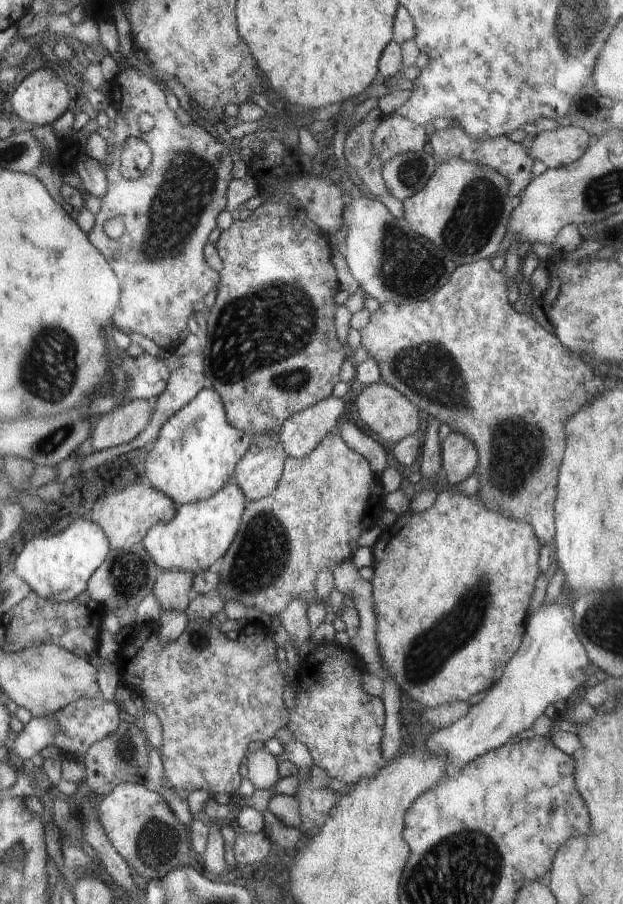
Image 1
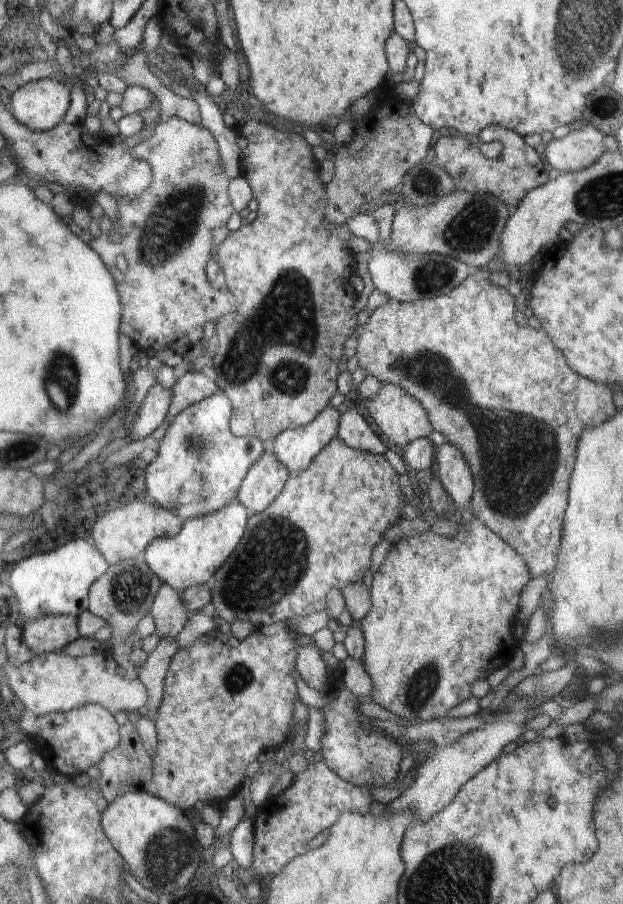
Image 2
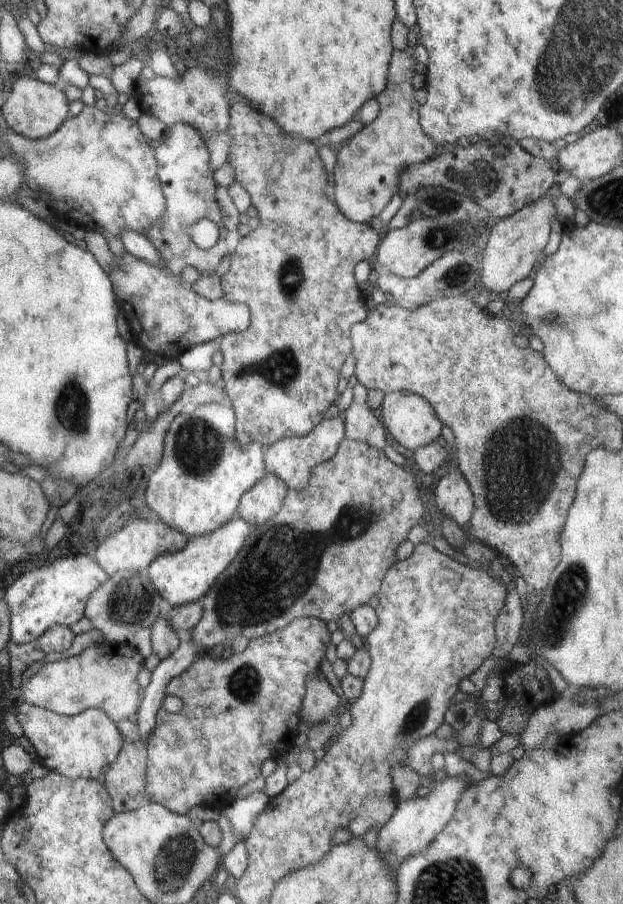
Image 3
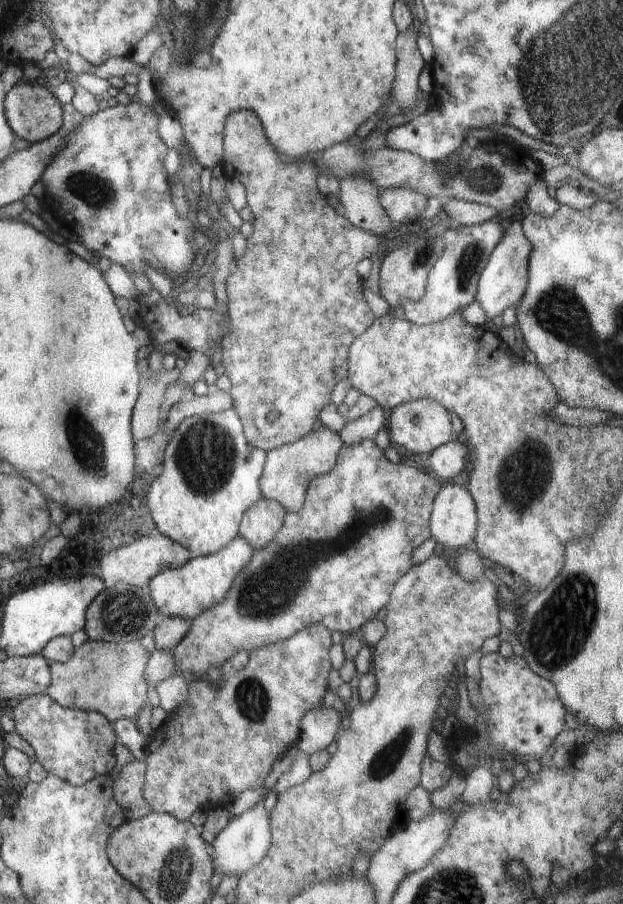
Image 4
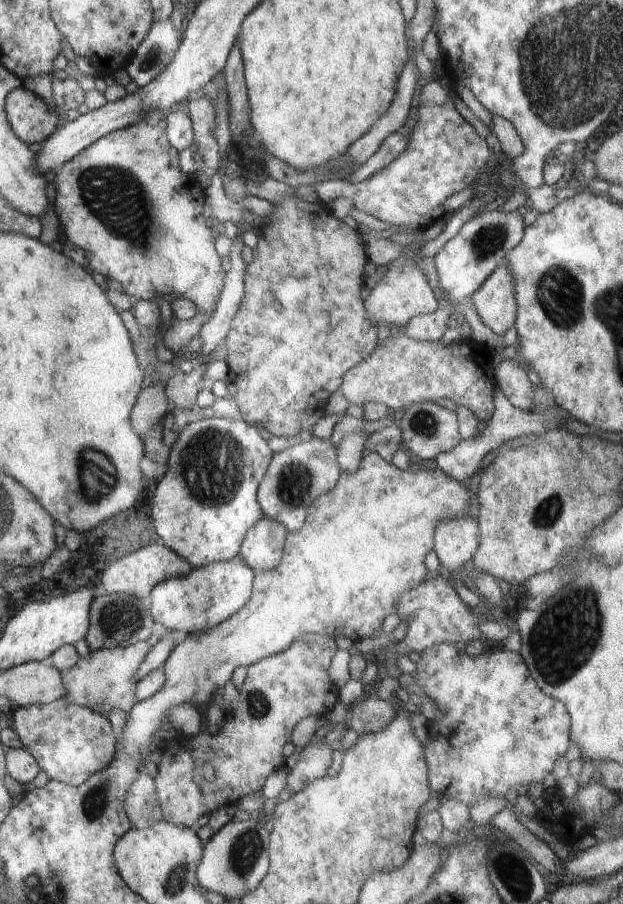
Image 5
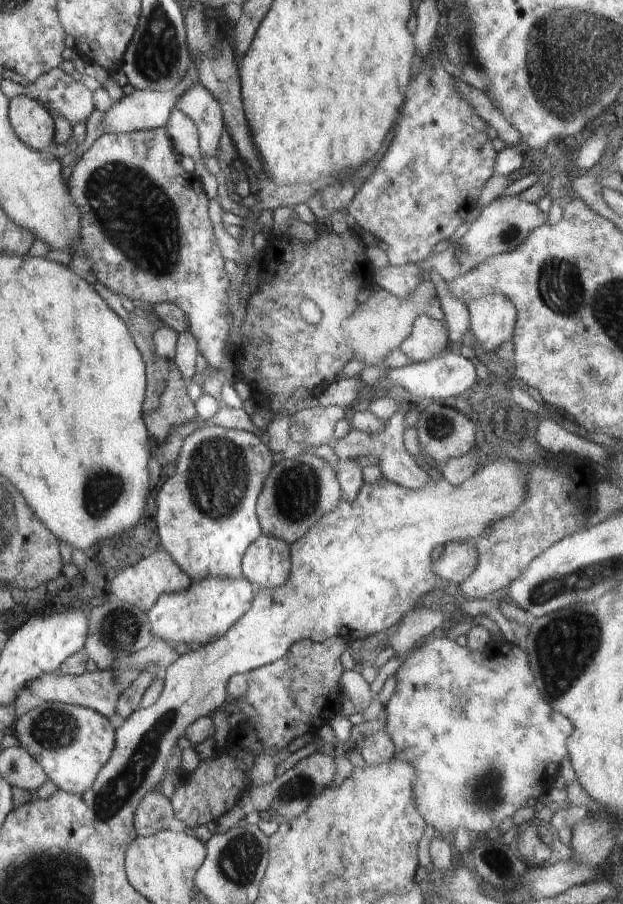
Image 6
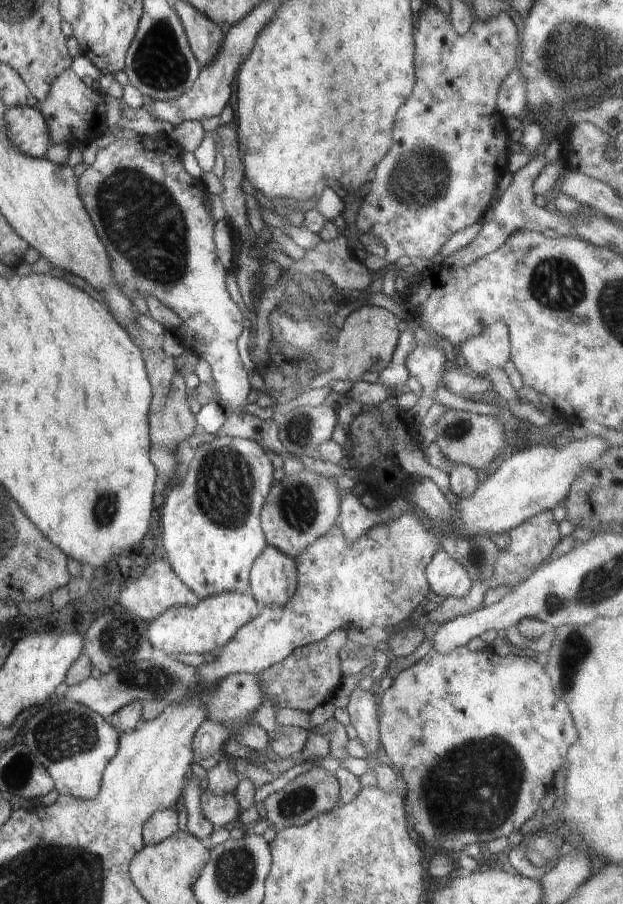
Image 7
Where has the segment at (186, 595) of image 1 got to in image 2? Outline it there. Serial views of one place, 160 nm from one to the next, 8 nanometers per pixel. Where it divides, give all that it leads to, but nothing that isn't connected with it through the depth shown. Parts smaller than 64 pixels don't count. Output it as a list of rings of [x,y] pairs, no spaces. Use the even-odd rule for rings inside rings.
[[[168,583],[160,586],[160,596],[156,594],[152,603],[152,616],[156,624],[158,638],[177,638],[184,629],[190,613],[182,602],[181,592],[174,590]]]

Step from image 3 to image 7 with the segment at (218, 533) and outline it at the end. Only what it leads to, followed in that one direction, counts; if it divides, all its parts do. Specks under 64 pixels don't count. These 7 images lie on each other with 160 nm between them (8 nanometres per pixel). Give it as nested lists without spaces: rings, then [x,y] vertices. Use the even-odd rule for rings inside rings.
[[[224,592],[214,598],[202,599],[194,607],[173,607],[150,623],[148,638],[155,651],[160,650],[168,655],[199,654],[220,652],[223,646],[245,625],[248,620],[256,618],[261,605],[252,594]]]

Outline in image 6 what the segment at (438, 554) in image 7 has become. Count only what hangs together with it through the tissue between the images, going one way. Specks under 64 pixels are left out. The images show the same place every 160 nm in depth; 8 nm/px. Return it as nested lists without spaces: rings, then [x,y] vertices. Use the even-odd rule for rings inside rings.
[[[448,543],[443,555],[431,562],[441,584],[463,583],[476,568],[478,553],[475,543]]]

